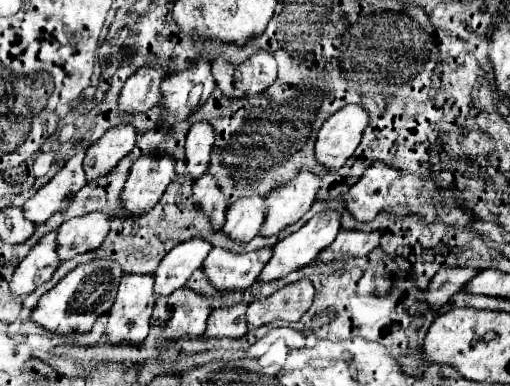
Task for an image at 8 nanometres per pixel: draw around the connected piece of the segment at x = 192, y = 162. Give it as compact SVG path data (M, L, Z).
M198 122L190 128L184 160L186 160L186 170L192 176L192 180L200 178L200 174L208 170L212 144L214 144L214 130L208 122Z

